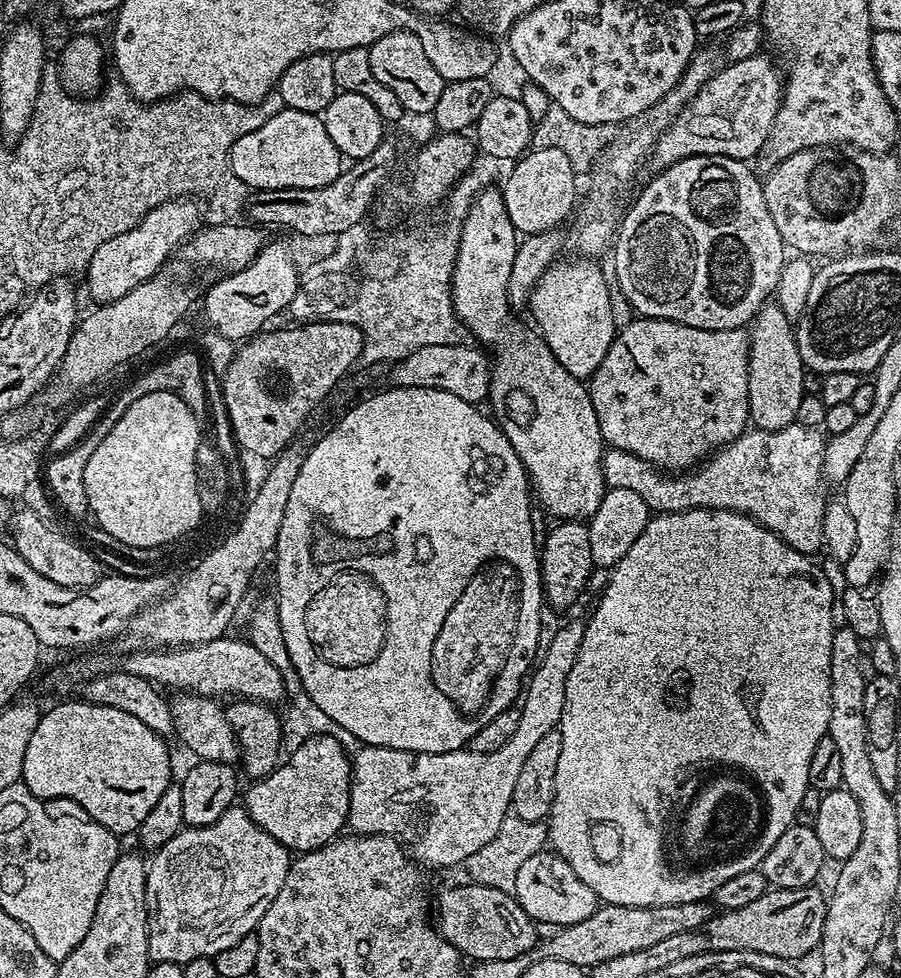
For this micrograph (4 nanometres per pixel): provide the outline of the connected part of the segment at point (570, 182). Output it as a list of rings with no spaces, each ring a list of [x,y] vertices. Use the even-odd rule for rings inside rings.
[[[532,148],[511,165],[508,177],[504,180],[502,191],[506,214],[516,227],[517,233],[525,237],[539,232],[552,232],[572,212],[576,204],[576,180],[578,173],[562,154],[553,148]]]

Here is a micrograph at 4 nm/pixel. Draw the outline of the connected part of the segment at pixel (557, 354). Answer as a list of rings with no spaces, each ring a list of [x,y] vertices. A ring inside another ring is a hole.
[[[560,258],[545,269],[528,294],[527,311],[532,312],[531,323],[546,346],[550,346],[554,358],[558,358],[574,378],[587,381],[598,366],[602,366],[602,358],[606,350],[610,350],[618,323],[612,313],[613,289],[609,277],[607,280],[603,270],[591,259],[575,259]]]

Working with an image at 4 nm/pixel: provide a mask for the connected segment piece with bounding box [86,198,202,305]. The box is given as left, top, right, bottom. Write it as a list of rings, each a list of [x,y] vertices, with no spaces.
[[[192,198],[167,200],[157,208],[151,208],[146,218],[126,230],[126,234],[118,234],[118,238],[110,238],[110,242],[102,242],[102,246],[94,250],[86,275],[88,292],[97,305],[109,304],[122,298],[122,294],[130,294],[134,286],[149,280],[173,259],[177,249],[201,227],[200,208],[195,203],[199,204]]]

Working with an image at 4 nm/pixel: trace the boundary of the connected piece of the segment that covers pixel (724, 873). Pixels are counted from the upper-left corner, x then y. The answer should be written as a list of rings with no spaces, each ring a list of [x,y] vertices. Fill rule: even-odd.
[[[691,508],[685,512],[653,515],[646,530],[638,534],[634,546],[630,546],[630,550],[626,550],[626,554],[622,554],[620,561],[607,573],[608,585],[592,617],[587,617],[582,646],[578,646],[578,659],[570,670],[570,678],[566,678],[566,706],[562,706],[558,729],[562,734],[562,754],[558,757],[554,798],[546,821],[547,839],[556,855],[570,862],[570,870],[574,870],[574,874],[578,874],[578,878],[582,878],[582,882],[594,890],[597,901],[618,906],[680,904],[680,896],[688,892],[688,880],[684,880],[684,876],[672,876],[672,872],[664,868],[664,860],[660,860],[660,824],[656,824],[660,792],[656,792],[656,788],[660,788],[660,784],[664,784],[664,780],[668,780],[676,768],[684,768],[684,764],[692,764],[692,760],[708,760],[708,756],[716,756],[716,760],[732,760],[732,764],[752,768],[752,772],[760,776],[760,784],[768,788],[768,804],[772,804],[772,820],[768,820],[768,832],[764,832],[760,848],[756,848],[756,852],[748,852],[748,856],[744,856],[744,860],[736,860],[736,864],[724,864],[724,868],[708,868],[708,872],[700,872],[700,900],[715,897],[719,887],[730,878],[759,869],[766,854],[770,854],[770,846],[774,846],[774,842],[786,834],[788,827],[796,823],[798,806],[802,806],[802,794],[806,794],[810,787],[810,757],[814,754],[814,746],[818,746],[820,739],[828,734],[832,705],[830,654],[832,635],[837,630],[837,625],[832,624],[832,607],[837,607],[838,596],[835,591],[832,593],[831,578],[816,562],[813,557],[802,555],[782,538],[740,512]]]

